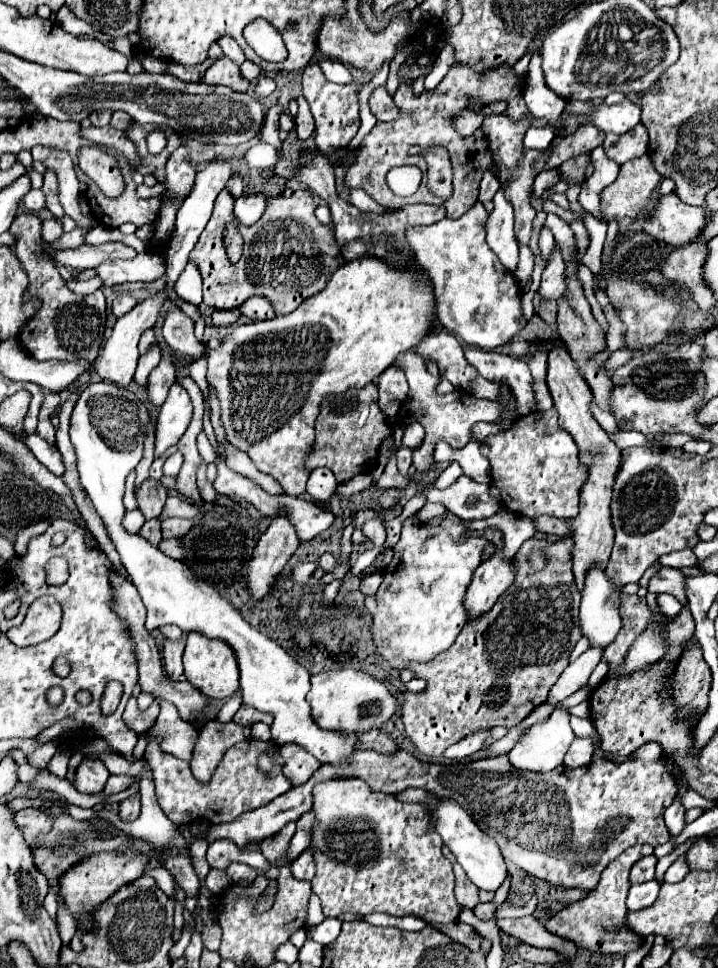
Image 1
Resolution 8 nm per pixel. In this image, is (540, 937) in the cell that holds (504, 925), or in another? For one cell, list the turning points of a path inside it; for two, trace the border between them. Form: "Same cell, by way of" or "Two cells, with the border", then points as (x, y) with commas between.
Same cell, by way of (522, 932)

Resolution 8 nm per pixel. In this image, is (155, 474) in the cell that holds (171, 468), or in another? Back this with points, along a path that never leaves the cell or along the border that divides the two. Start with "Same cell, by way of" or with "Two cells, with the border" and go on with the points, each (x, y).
Two cells, with the border (163, 475), (163, 465), (165, 461), (177, 451)

